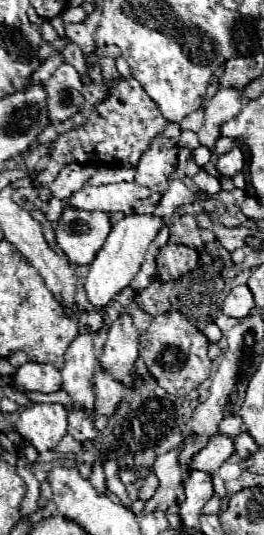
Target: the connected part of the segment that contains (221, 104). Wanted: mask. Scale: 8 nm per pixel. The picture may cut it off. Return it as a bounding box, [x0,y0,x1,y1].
[197,88,247,150]

